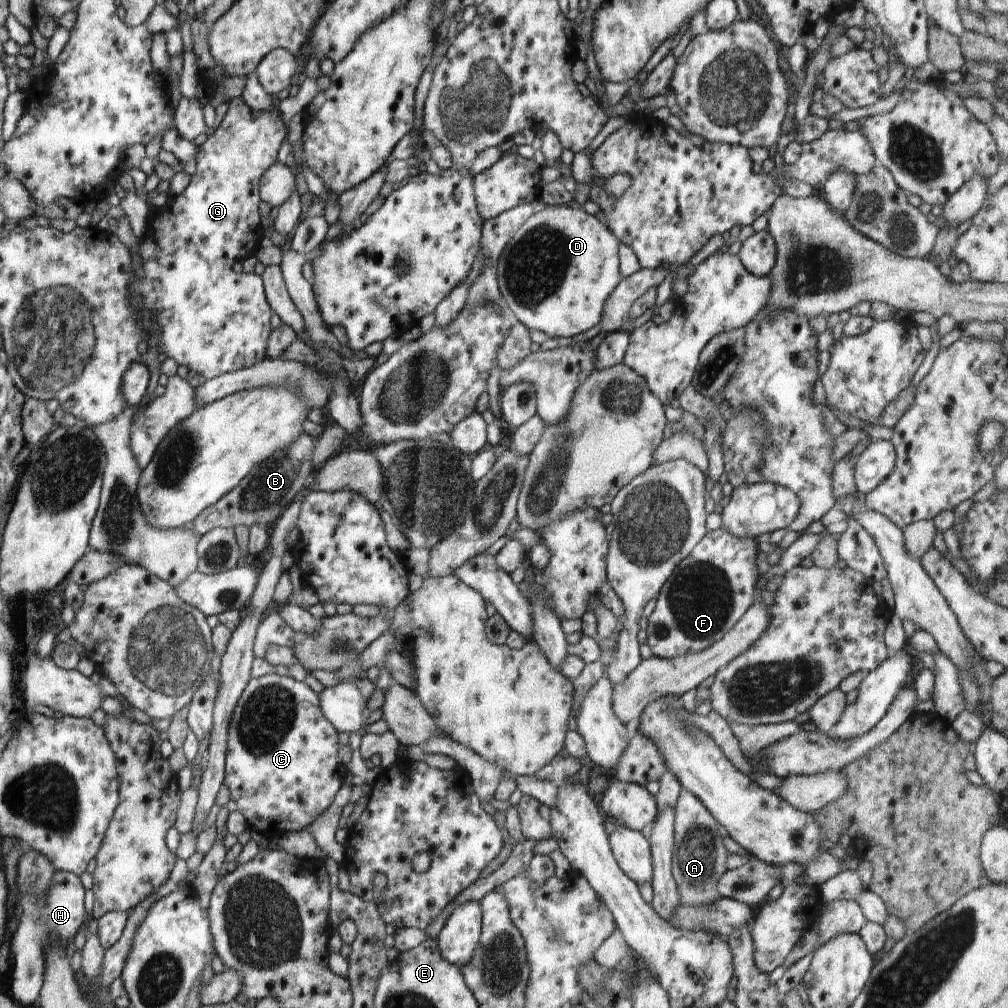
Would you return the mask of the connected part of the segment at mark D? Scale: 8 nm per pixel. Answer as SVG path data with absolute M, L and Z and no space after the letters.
M574 203L555 206L539 205L535 214L531 218L528 218L528 221L524 222L524 225L520 226L520 229L516 234L510 238L510 242L508 242L508 245L504 248L503 254L500 254L500 258L498 258L498 287L501 298L504 298L505 305L513 313L514 319L521 324L524 324L530 332L541 331L542 333L545 333L548 338L556 337L561 341L568 341L573 336L597 326L600 323L600 320L602 320L602 314L604 314L604 302L608 300L608 296L610 296L616 289L616 286L620 284L619 249L619 241L612 235L612 232L605 224L602 224L596 216L587 214L581 206L575 205Z

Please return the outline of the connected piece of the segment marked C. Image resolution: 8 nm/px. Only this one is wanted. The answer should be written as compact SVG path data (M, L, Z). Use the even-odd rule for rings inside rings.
M266 674L250 679L232 714L225 759L225 780L230 798L246 818L250 830L268 840L308 828L331 806L347 776L347 767L337 758L339 733L320 710L320 698L306 682Z

